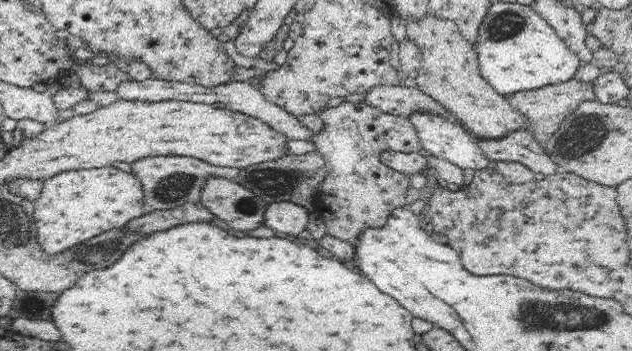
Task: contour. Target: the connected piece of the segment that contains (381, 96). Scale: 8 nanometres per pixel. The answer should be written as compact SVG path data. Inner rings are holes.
M379 84L369 88L360 102L397 116L407 117L411 112L424 110L453 119L453 116L445 111L445 107L423 93L419 86L405 87L401 84L397 86Z

